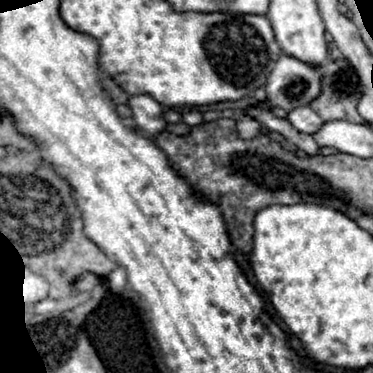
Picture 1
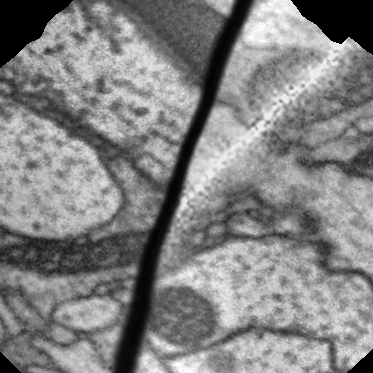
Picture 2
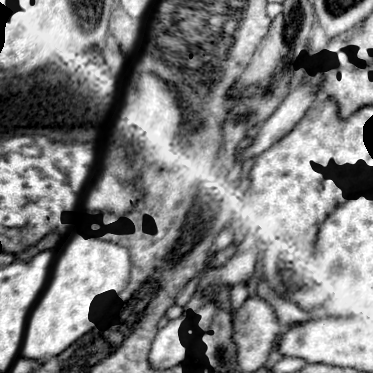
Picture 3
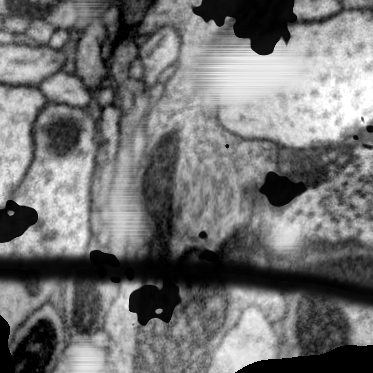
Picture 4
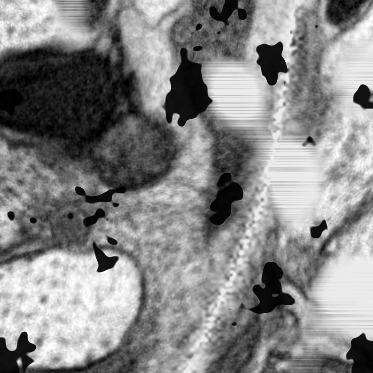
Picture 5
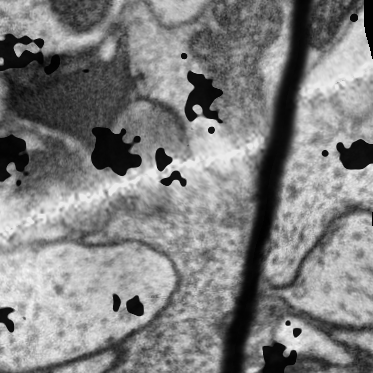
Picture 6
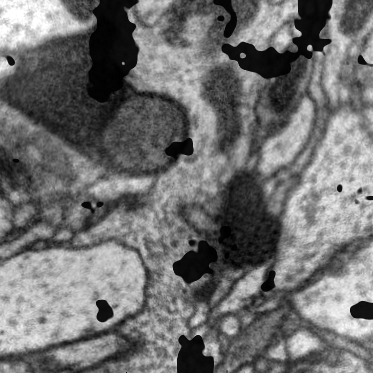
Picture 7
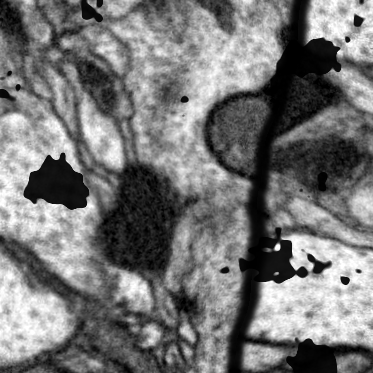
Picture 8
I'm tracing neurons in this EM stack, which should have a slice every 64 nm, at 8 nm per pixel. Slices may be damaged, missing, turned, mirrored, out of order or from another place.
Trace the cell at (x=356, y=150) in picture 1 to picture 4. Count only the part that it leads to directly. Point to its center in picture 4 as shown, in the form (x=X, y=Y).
(x=158, y=52)

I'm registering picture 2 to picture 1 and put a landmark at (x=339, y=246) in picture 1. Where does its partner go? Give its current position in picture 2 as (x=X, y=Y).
(x=32, y=209)

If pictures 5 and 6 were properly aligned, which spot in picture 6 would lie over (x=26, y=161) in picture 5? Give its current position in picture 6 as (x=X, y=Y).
(x=54, y=155)

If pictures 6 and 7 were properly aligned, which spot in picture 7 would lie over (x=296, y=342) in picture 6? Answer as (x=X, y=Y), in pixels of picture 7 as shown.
(x=304, y=349)

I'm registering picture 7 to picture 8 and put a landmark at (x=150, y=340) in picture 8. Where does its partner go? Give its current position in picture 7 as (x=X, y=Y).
(x=234, y=328)

